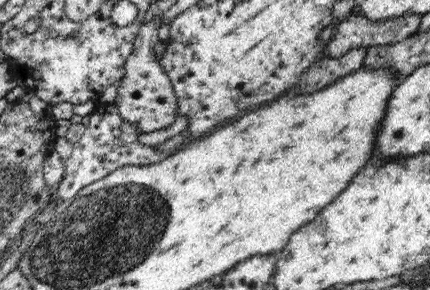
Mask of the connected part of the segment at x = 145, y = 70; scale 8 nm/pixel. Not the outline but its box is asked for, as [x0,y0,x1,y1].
[114,16,179,134]

